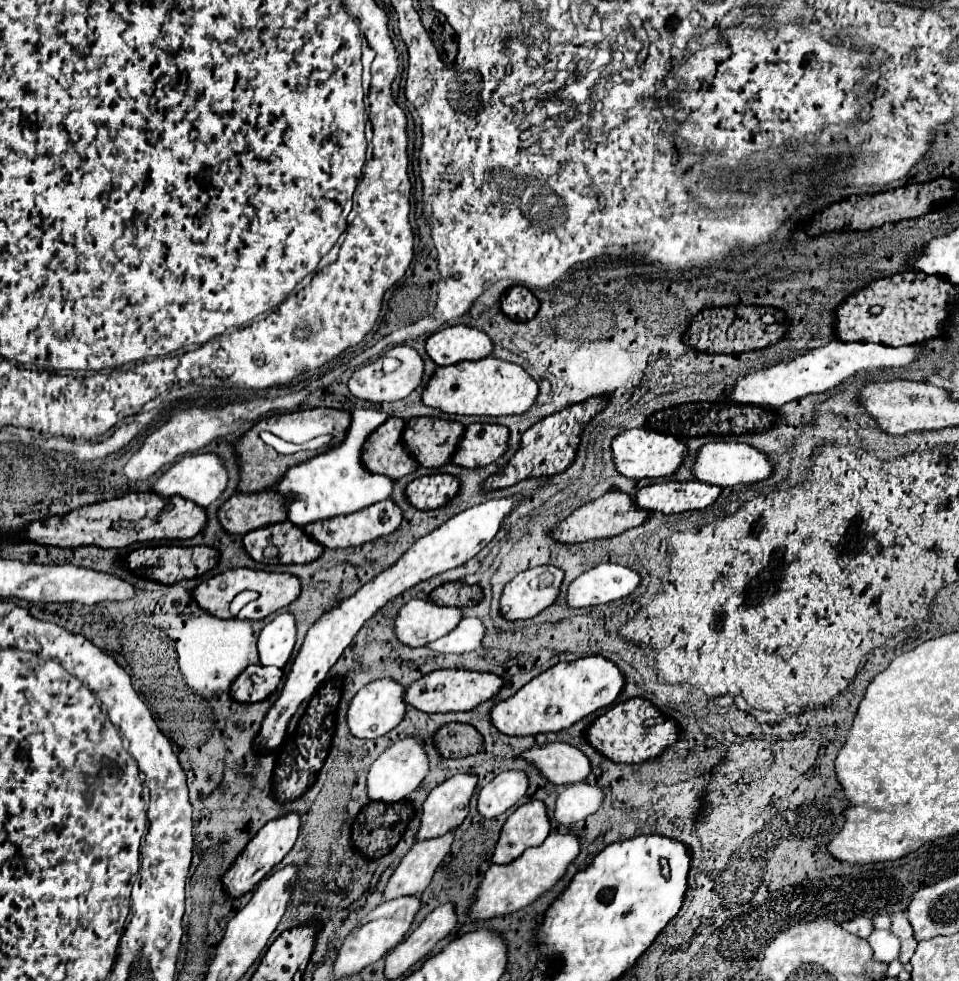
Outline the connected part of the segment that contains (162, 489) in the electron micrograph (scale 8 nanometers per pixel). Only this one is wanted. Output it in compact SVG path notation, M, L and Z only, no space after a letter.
M198 453L198 455L186 455L180 461L176 461L170 469L166 469L156 479L156 483L152 483L150 491L168 499L174 495L182 495L184 499L196 503L198 507L208 507L212 501L220 497L220 493L226 489L226 483L228 483L228 475L222 461L212 453Z

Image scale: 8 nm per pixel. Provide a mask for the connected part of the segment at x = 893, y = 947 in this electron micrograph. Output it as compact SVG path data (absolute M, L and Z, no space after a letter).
M874 931L870 937L866 937L874 951L874 959L882 963L890 963L898 955L898 939L890 935L890 931Z

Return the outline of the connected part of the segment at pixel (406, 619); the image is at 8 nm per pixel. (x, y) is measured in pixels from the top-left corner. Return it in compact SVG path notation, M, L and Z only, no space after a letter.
M414 599L402 605L392 625L394 635L402 645L424 647L426 643L450 633L460 619L462 611L456 607L438 607L428 599Z

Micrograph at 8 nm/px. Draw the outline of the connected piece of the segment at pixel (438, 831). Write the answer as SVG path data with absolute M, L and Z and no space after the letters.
M454 775L430 791L422 805L420 829L414 839L434 839L456 829L468 815L468 803L476 789L476 777Z

